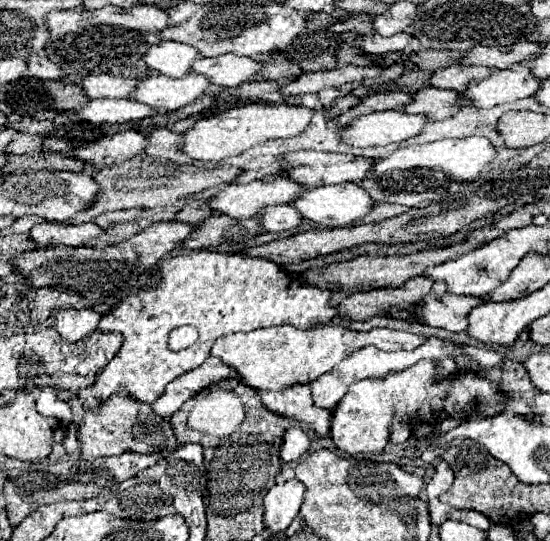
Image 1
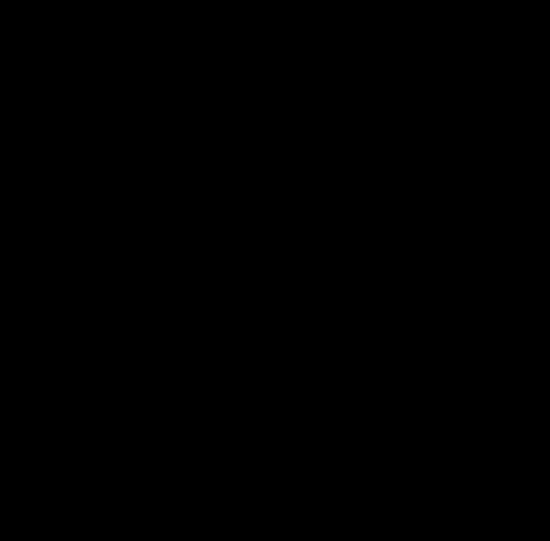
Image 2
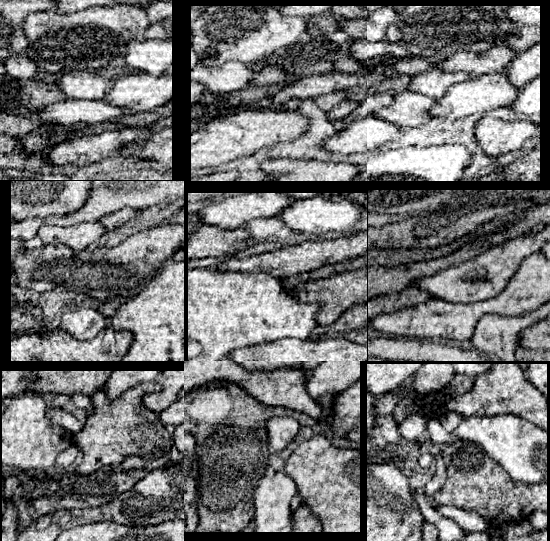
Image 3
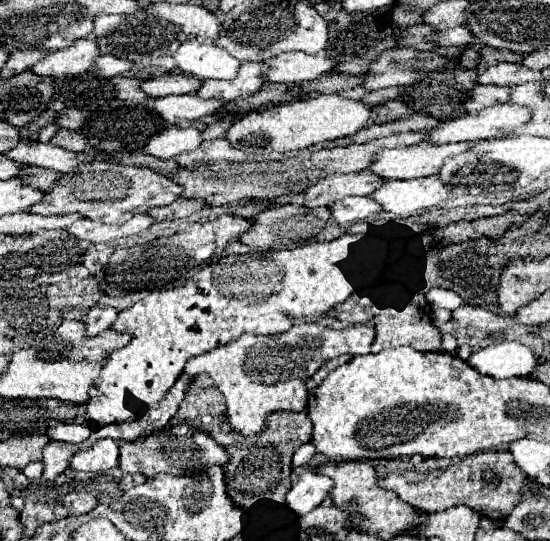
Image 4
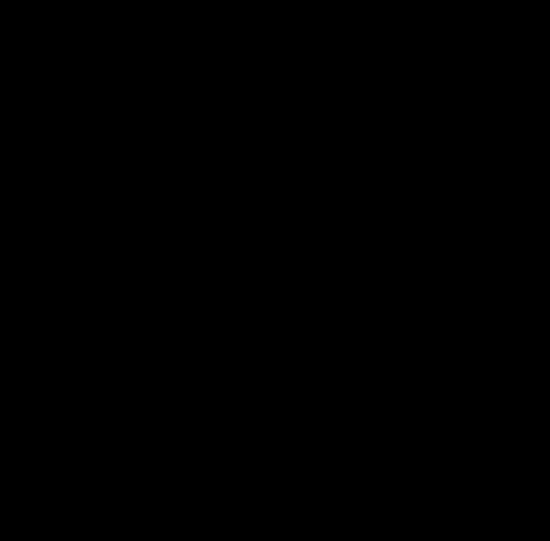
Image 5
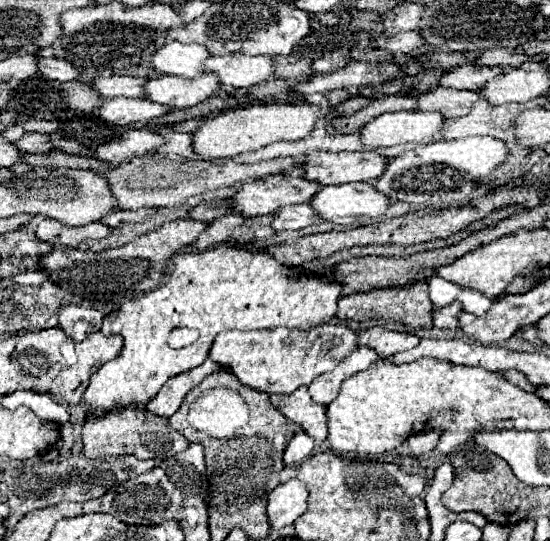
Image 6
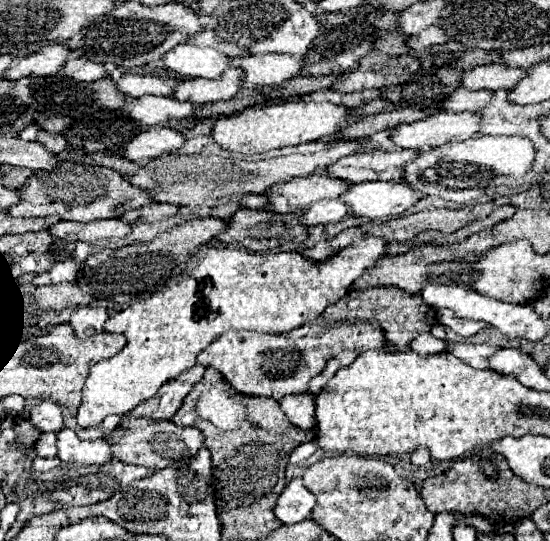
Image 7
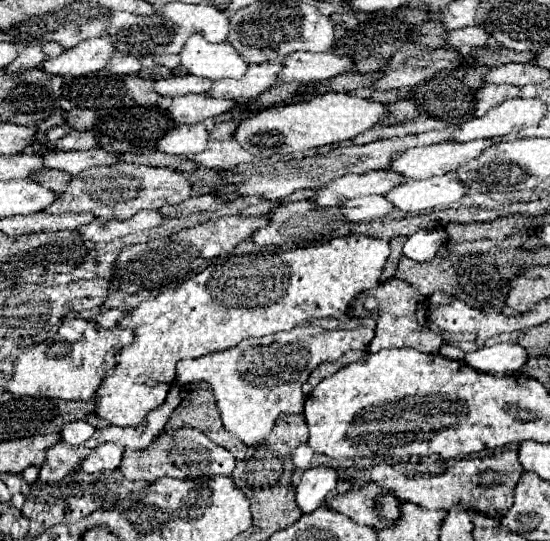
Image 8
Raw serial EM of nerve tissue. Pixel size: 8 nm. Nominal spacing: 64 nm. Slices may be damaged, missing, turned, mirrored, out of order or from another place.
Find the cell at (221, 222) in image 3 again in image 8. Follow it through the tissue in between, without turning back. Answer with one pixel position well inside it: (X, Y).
(378, 183)

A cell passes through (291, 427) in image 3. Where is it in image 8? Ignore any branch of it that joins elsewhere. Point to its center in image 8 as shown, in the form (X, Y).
(302, 457)

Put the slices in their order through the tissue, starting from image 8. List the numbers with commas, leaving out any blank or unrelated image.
8, 4, 7, 6, 1, 3

